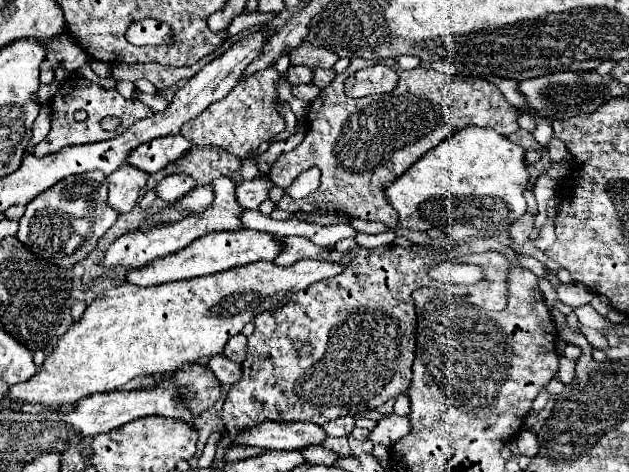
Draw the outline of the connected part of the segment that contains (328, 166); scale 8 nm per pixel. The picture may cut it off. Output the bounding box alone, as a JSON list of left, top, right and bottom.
[269,58,519,228]

